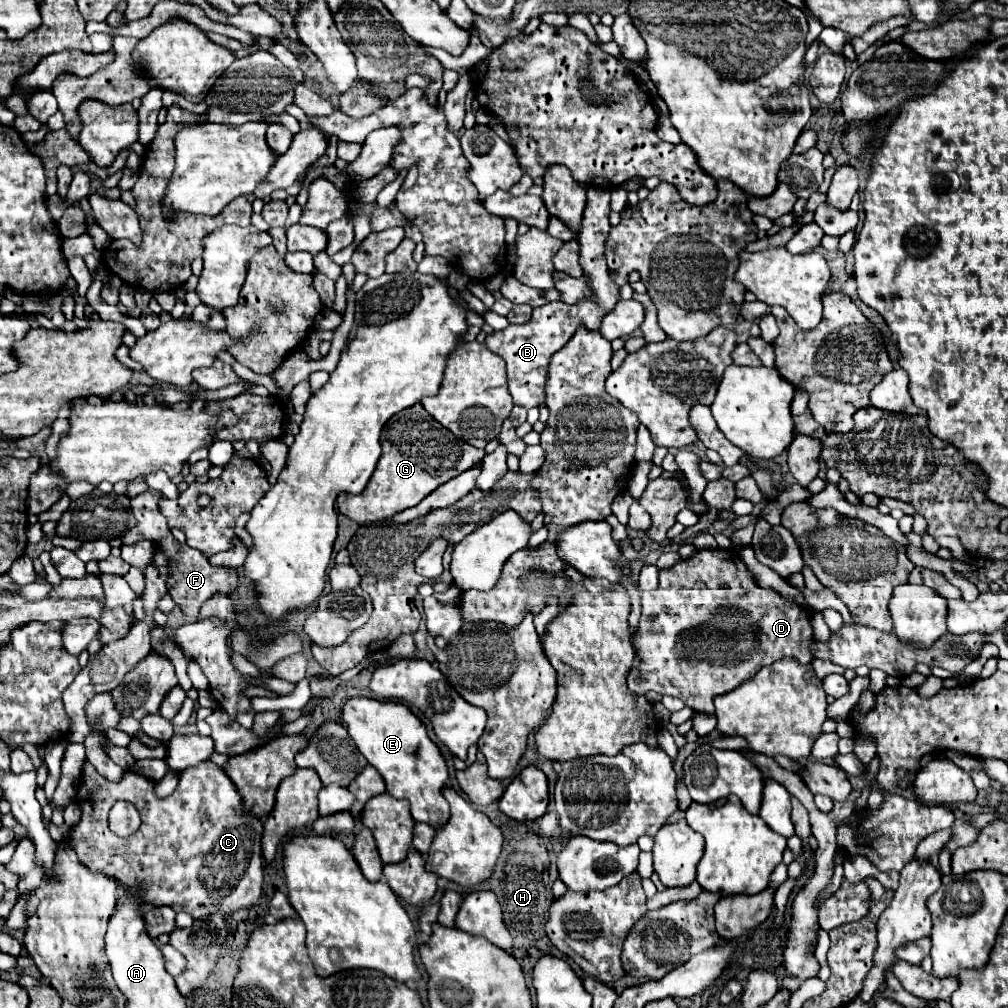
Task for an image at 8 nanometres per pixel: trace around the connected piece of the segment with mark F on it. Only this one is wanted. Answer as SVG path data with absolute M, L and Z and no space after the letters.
M148 489L146 493L132 499L132 513L136 515L138 525L122 537L122 543L134 545L138 541L152 541L154 549L156 549L154 565L156 565L158 573L166 575L164 581L166 581L168 593L172 595L176 605L180 605L184 609L184 613L198 615L200 603L208 601L216 593L222 593L220 589L236 589L238 587L238 573L236 573L236 569L230 569L230 567L214 567L208 563L208 559L200 551L190 549L188 545L176 543L176 539L172 537L172 533L168 529L168 523L164 521L162 513L158 511L160 497L162 497L162 493Z

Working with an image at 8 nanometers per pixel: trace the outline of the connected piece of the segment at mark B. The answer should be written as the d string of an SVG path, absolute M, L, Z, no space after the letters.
M590 187L588 203L582 217L582 229L578 233L578 243L580 243L580 265L584 269L584 277L588 277L588 287L592 295L580 299L576 305L554 301L542 307L536 307L528 323L508 325L504 331L494 331L484 341L488 349L498 349L498 355L506 361L508 389L510 389L510 395L514 397L514 409L510 413L514 427L526 421L528 409L540 407L544 403L544 385L546 385L550 357L556 351L560 351L580 327L586 327L588 331L598 331L604 315L610 313L620 301L620 287L610 279L606 257L604 257L604 245L610 233L608 215L610 215L610 191L602 187Z

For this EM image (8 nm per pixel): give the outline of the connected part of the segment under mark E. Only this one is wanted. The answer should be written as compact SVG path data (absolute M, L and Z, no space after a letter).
M352 697L342 709L342 721L354 739L358 751L382 775L386 791L396 799L408 799L414 821L428 823L434 829L448 821L448 801L440 789L448 781L446 761L432 743L424 723L402 703Z

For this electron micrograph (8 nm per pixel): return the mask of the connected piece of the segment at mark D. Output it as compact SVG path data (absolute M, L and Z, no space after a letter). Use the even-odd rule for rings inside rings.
M736 549L698 551L672 569L660 571L658 589L642 599L642 617L632 641L640 663L628 673L628 689L634 695L656 691L678 697L696 713L714 713L714 697L736 689L758 669L784 655L800 663L812 661L810 613L780 593L758 587ZM716 613L748 617L748 629L752 629L752 653L748 657L734 661L734 649L728 641L696 637L696 633L712 633Z

